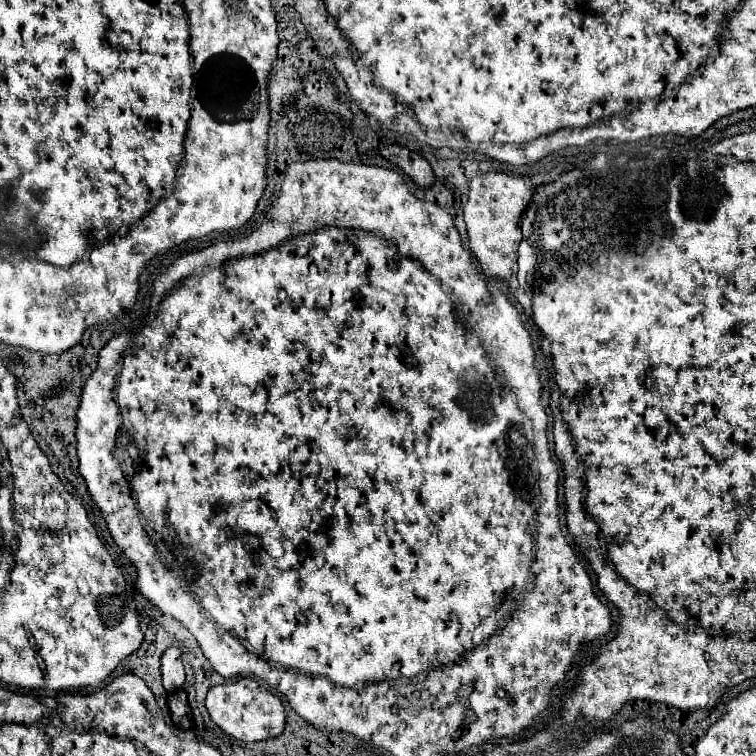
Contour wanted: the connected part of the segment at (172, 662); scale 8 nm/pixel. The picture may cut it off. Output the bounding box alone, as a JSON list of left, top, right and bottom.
[162,646,184,692]

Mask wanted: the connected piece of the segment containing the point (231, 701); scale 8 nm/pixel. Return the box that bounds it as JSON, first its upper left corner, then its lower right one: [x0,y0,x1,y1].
[206,678,284,742]

